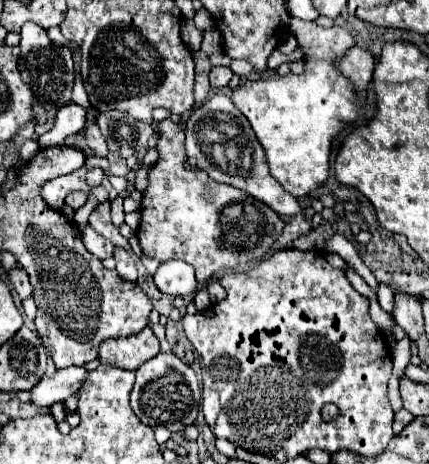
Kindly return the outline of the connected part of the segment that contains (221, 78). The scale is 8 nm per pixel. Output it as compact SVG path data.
M216 66L216 68L212 68L212 72L210 72L210 84L212 84L214 88L224 88L224 86L228 86L230 78L232 78L232 70L226 68L226 66Z

